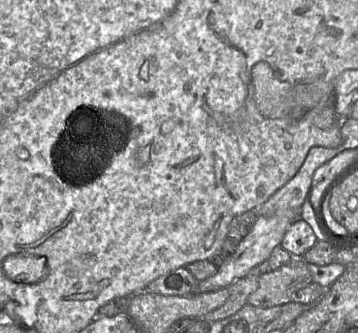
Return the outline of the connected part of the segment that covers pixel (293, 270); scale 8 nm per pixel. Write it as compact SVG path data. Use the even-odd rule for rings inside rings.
M302 258L259 276L259 286L247 299L247 304L273 307L291 301L291 296L312 283L307 263Z

